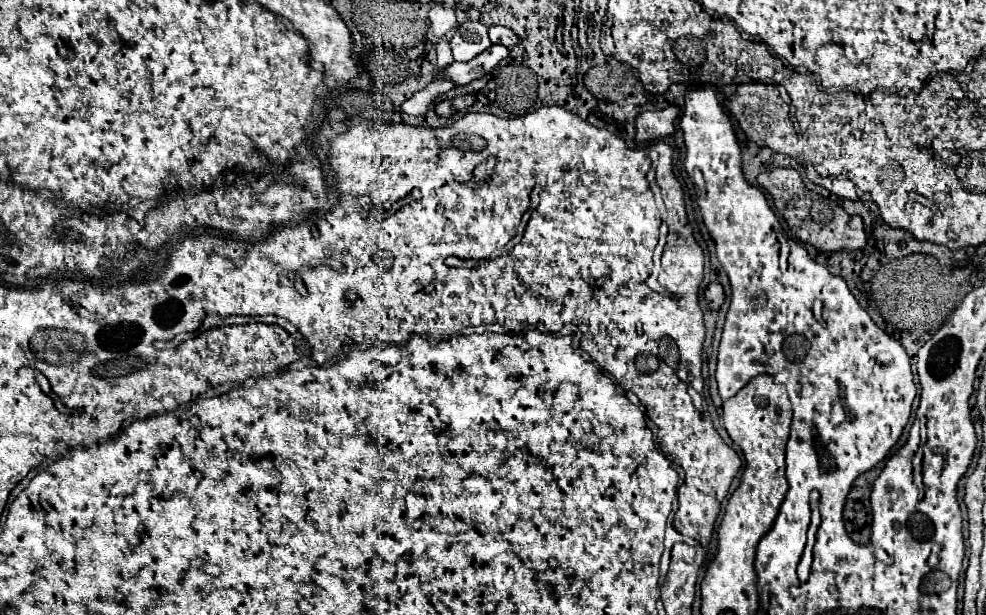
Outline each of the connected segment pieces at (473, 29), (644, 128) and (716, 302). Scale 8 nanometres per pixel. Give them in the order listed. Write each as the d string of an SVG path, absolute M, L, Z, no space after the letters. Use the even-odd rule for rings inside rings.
M463 22L457 26L453 38L449 40L449 46L453 50L455 60L471 60L483 50L491 46L491 40L487 36L487 26L481 22Z
M669 106L665 110L655 110L655 112L641 112L635 118L635 128L637 128L635 140L643 144L673 134L677 114L679 114L677 106Z
M711 282L709 286L707 286L707 290L705 290L705 300L707 300L707 304L709 304L709 308L711 310L719 310L721 308L721 304L723 304L723 288L721 288L721 284L719 282Z

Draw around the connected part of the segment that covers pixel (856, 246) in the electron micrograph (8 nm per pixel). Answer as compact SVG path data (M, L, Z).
M777 168L771 172L763 172L757 176L759 186L763 186L771 196L775 208L785 218L789 230L801 240L809 242L821 252L837 252L837 250L861 250L867 246L867 232L861 216L849 216L839 204L823 200L823 196L805 188L801 176L793 168Z

